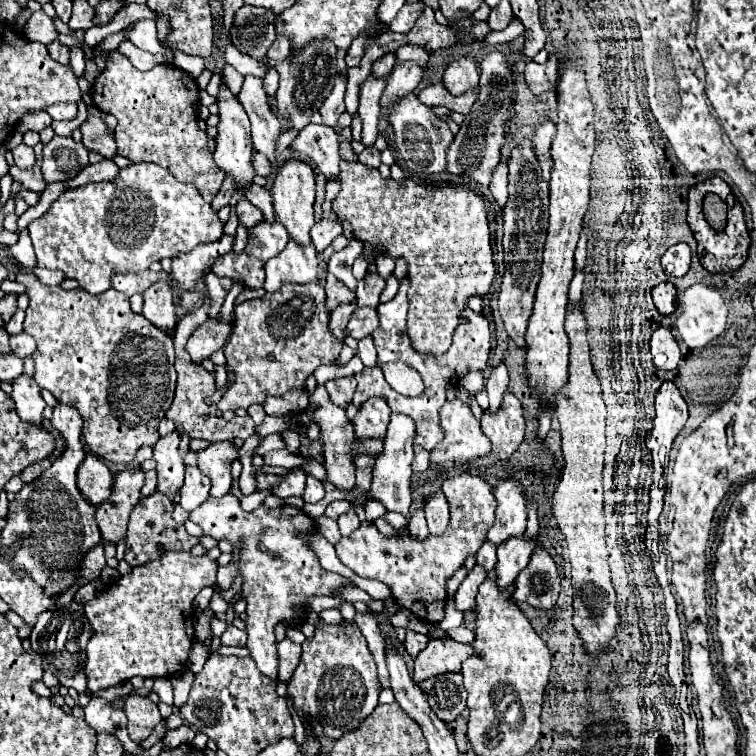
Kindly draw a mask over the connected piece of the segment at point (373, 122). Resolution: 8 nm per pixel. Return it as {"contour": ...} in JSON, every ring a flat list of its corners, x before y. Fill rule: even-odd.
{"contour":[[368,78,360,88,360,106,358,114,362,118,362,142,364,146,374,144,378,136,378,114,380,114,380,94,386,86,386,80]]}

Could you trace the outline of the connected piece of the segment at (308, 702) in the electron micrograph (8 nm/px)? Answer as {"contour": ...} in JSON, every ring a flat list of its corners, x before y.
{"contour":[[320,622,316,626,314,638,306,638,302,644,300,664,288,682,288,696,294,698,294,710,312,716,324,736,332,740,356,730,372,714,378,706,380,690,376,664,366,646,366,638,356,624,346,622,336,626]]}

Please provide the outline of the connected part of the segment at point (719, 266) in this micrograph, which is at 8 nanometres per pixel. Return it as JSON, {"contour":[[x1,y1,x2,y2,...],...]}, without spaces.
{"contour":[[712,176,712,178,708,178,704,182,698,182,696,186,690,188,690,192,688,192,688,224,690,224,692,232,694,232,694,238,698,240,698,258,700,258,702,266,708,272,730,272,730,270,736,270,736,268,740,268,744,264,744,260,748,256,748,246,750,246,750,236,748,236,748,228,746,228,744,218,742,218,742,208,740,208,740,204,728,208,726,228,722,232,716,232,716,228,712,228,706,222,704,214,702,214,702,200,704,200,706,192,714,192,722,200,726,200,732,190,720,176]]}

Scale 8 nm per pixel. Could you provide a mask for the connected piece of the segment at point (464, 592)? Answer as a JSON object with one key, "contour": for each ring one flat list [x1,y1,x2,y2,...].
{"contour":[[478,564,474,566,474,570,464,578,464,582,460,584,458,592,454,594,454,602,456,602,456,610,460,612,468,612,476,606,476,594,478,594,478,586,486,580,486,570,480,568]]}

